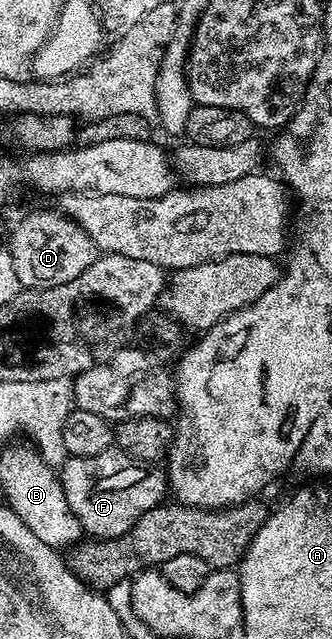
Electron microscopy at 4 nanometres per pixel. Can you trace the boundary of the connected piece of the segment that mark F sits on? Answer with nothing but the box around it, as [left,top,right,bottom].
[60,449,168,539]

